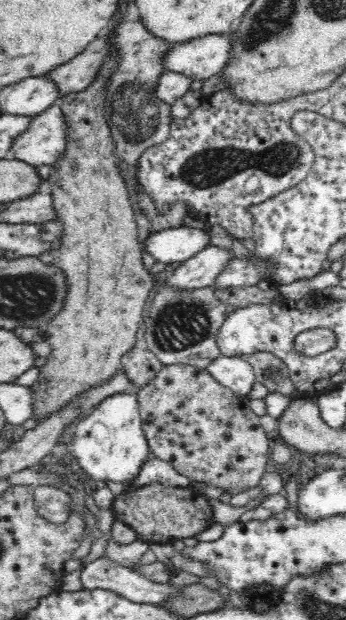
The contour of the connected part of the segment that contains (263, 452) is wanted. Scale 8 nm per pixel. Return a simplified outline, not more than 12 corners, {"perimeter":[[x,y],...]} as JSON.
{"perimeter":[[163,365],[137,393],[144,434],[180,474],[256,487],[269,441],[249,398]]}

